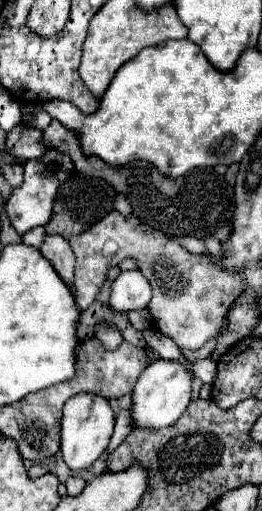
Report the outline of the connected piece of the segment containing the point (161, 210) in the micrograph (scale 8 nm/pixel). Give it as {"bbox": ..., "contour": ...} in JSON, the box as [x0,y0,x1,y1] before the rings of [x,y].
{"bbox":[44,119,236,243],"contour":[[[52,119],[44,129],[44,145],[68,153],[74,161],[76,173],[108,181],[118,193],[126,195],[134,213],[140,215],[144,223],[166,235],[190,235],[196,239],[206,239],[212,235],[224,243],[232,233],[232,211],[236,207],[236,203],[232,203],[234,189],[228,187],[225,177],[218,175],[214,169],[196,169],[178,179],[170,179],[160,175],[156,167],[146,161],[134,161],[124,167],[108,167],[96,157],[86,157],[80,151],[78,137],[64,129],[56,119]]]}

